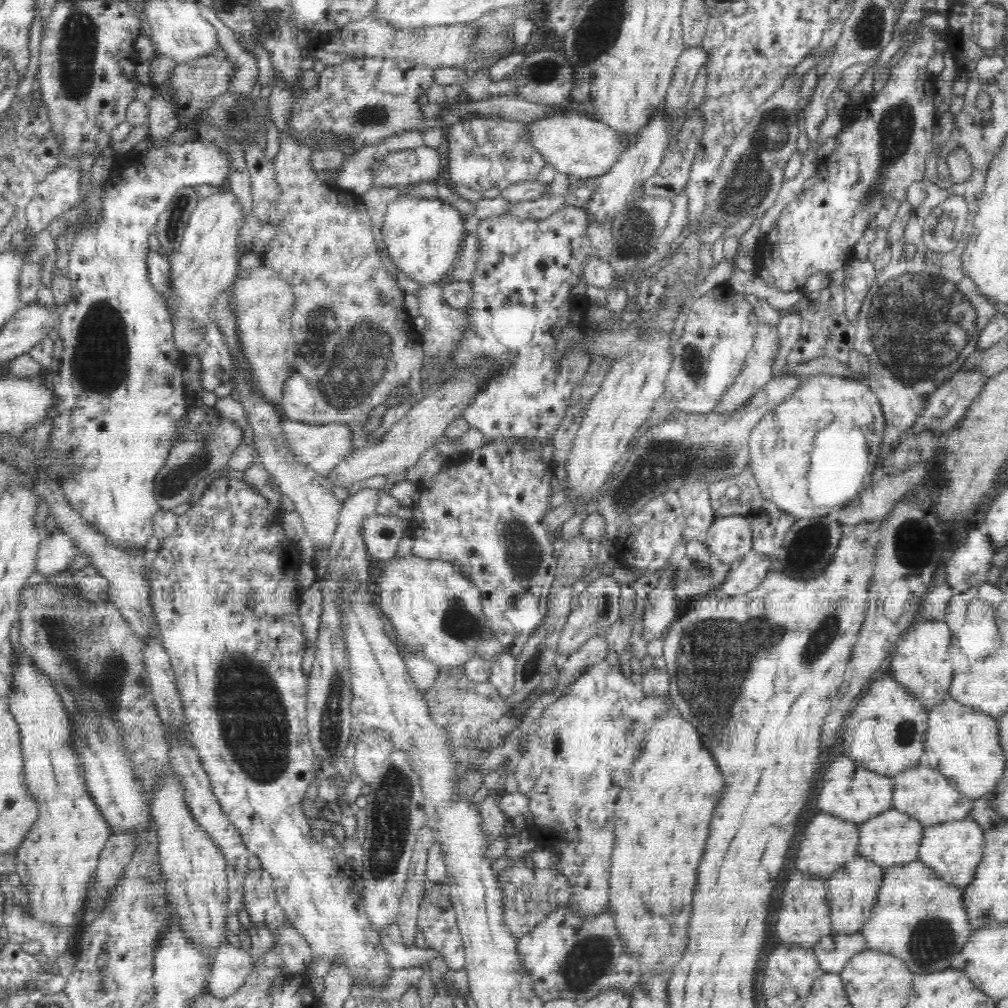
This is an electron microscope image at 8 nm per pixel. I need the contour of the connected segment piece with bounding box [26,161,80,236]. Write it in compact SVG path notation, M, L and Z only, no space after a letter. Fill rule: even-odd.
M66 161L37 185L35 197L26 208L32 236L48 228L58 216L65 215L78 205L79 178L78 171L74 171L73 162Z

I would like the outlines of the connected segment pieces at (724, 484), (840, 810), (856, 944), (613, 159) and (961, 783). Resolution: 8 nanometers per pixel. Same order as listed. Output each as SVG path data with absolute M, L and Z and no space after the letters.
M750 468L735 477L721 480L717 485L710 483L709 489L711 506L716 514L722 516L753 517L774 507L768 500L764 500Z
M838 756L822 778L822 788L816 798L816 810L859 825L892 808L893 782L893 776L876 774L858 766L847 756Z
M831 933L821 938L812 949L823 974L839 974L844 965L859 952L867 949L863 936L854 934Z
M552 112L548 118L528 123L530 143L552 163L558 173L580 180L599 178L607 174L624 154L630 141L623 133L606 123L573 112Z
M950 698L944 699L928 712L928 720L923 748L923 762L934 770L939 770L954 783L960 794L966 798L978 799L995 788L1007 769L1007 762L999 745L996 719L978 709L958 704Z

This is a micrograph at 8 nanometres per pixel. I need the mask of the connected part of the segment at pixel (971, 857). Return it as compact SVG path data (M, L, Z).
M972 818L944 822L925 827L918 859L929 866L938 879L957 887L966 888L974 881L978 865L984 856L984 835L981 826Z

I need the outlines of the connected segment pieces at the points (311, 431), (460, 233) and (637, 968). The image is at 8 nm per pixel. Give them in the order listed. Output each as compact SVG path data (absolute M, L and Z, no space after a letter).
M290 419L282 423L292 453L296 454L300 463L314 469L318 474L325 476L355 448L352 430L346 424L308 425Z
M400 196L383 216L383 240L399 270L419 284L436 283L450 275L467 237L465 216L454 204L438 197Z
M570 904L544 918L530 934L522 936L516 945L521 968L529 976L532 993L544 1004L556 999L568 999L582 1006L598 994L617 988L631 996L642 982L642 966L630 958L616 936L610 908L592 920L575 918Z

